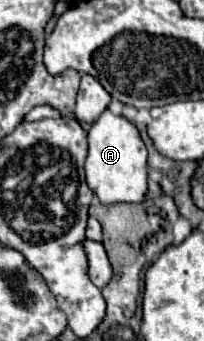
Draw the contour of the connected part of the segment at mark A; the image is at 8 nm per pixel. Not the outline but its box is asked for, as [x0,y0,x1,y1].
[85,110,147,204]

